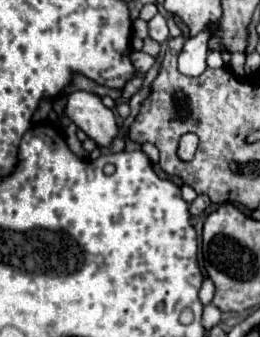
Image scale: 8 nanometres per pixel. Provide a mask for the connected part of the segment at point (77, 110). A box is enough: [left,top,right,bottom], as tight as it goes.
[62,90,118,146]

